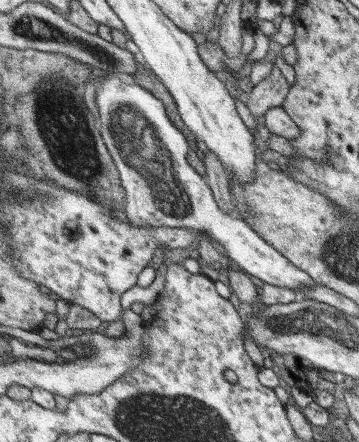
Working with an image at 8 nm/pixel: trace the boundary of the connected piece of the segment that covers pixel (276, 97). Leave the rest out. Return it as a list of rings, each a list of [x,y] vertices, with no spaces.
[[[273,64],[269,76],[251,88],[244,103],[245,107],[253,117],[262,116],[269,108],[280,107],[288,90],[284,77]]]

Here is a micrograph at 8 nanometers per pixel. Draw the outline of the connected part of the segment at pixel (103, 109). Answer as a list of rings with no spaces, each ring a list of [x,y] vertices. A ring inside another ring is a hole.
[[[104,74],[95,90],[95,106],[100,138],[125,192],[126,219],[137,227],[153,225],[193,229],[202,234],[211,232],[226,258],[265,284],[291,290],[316,284],[308,273],[277,252],[246,221],[231,218],[215,204],[215,197],[211,196],[203,178],[187,164],[185,154],[189,148],[183,134],[173,128],[157,98],[139,86],[123,84],[115,74]]]

